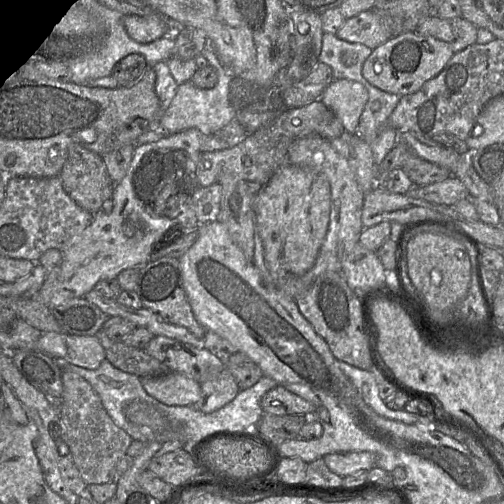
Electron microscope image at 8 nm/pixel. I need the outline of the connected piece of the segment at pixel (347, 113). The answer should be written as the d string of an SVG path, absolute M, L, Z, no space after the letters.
M340 79L325 88L320 100L336 115L345 131L356 133L368 97L367 88L361 83Z

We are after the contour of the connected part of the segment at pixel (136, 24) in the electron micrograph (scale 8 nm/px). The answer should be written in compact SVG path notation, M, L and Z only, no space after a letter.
M156 12L124 16L123 25L129 37L139 43L155 41L168 31L168 20Z

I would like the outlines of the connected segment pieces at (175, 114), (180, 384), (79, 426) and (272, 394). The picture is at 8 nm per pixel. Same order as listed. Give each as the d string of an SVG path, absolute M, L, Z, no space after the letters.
M207 44L201 54L216 69L217 84L212 89L200 89L190 81L179 85L170 106L160 117L160 127L165 136L191 128L198 129L205 135L214 135L236 119L236 109L229 101L229 83L233 75L222 64L211 44Z
M181 373L139 378L144 390L167 406L191 406L201 397L200 383Z
M63 370L61 379L60 428L76 468L87 485L116 482L116 464L126 454L133 439L115 425L99 396L85 379L70 370Z
M277 385L262 397L261 408L264 414L276 416L304 415L312 417L315 415L316 410L313 403L280 385Z

